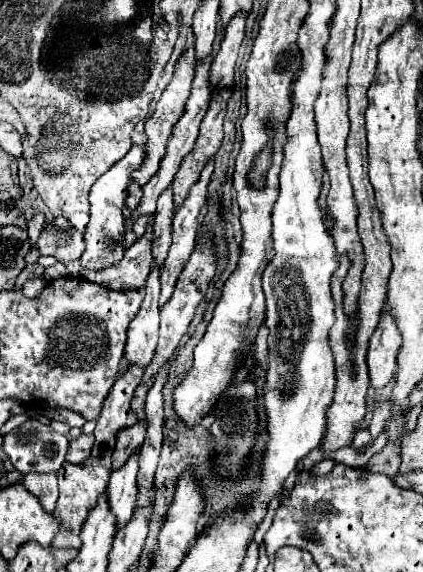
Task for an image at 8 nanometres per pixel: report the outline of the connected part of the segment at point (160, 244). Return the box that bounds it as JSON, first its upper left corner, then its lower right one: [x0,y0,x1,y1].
[152,187,174,267]

